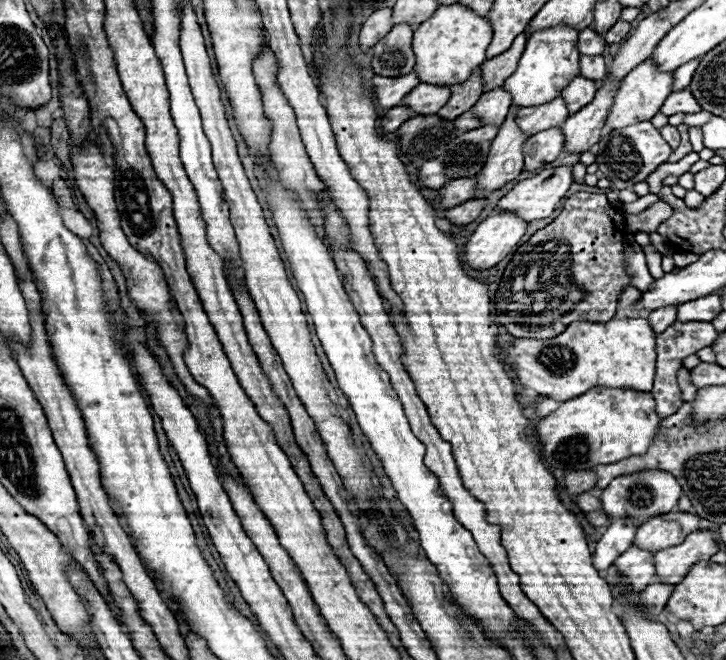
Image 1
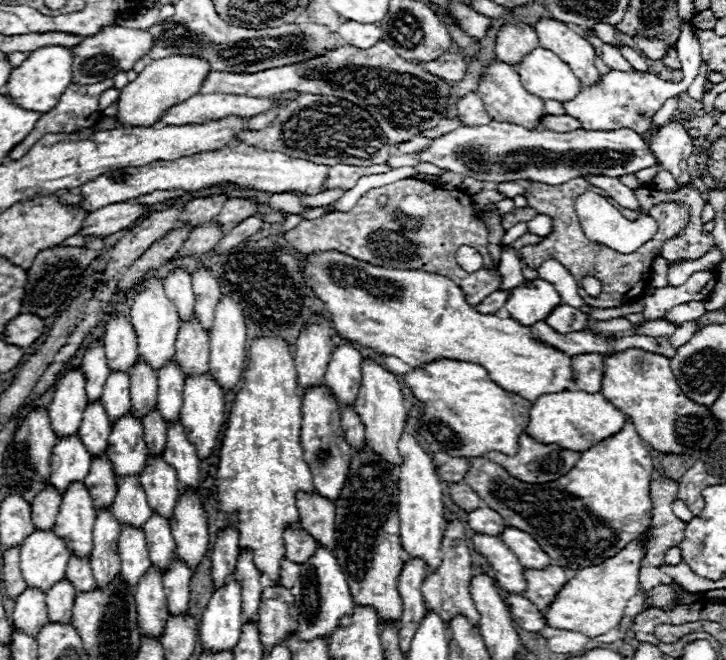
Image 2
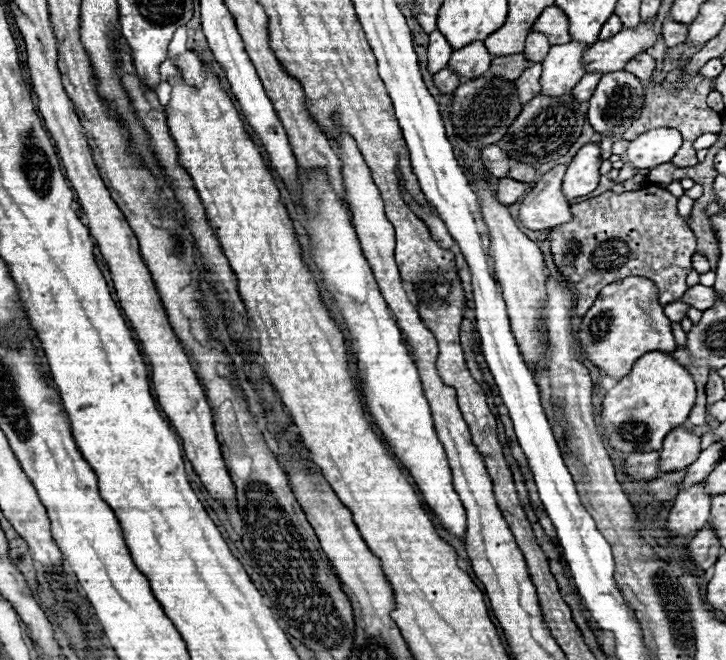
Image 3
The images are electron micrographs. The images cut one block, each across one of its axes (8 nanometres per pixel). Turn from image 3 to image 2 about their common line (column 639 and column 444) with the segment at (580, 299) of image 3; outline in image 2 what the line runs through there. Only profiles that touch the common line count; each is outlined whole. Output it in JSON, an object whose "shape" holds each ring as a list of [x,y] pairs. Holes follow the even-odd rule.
{"shape":[[[416,178],[368,190],[350,212],[334,212],[316,220],[304,220],[286,232],[286,240],[302,254],[336,250],[374,266],[444,274],[464,290],[464,296],[472,306],[496,292],[502,282],[498,268],[492,268],[488,228],[482,220],[482,212],[472,208],[470,196],[462,190],[442,190]],[[380,194],[390,196],[386,208],[378,208],[376,204]],[[438,224],[442,224],[442,228],[438,228]],[[460,246],[476,248],[484,256],[484,266],[472,274],[464,272],[456,262],[456,250]]]}

